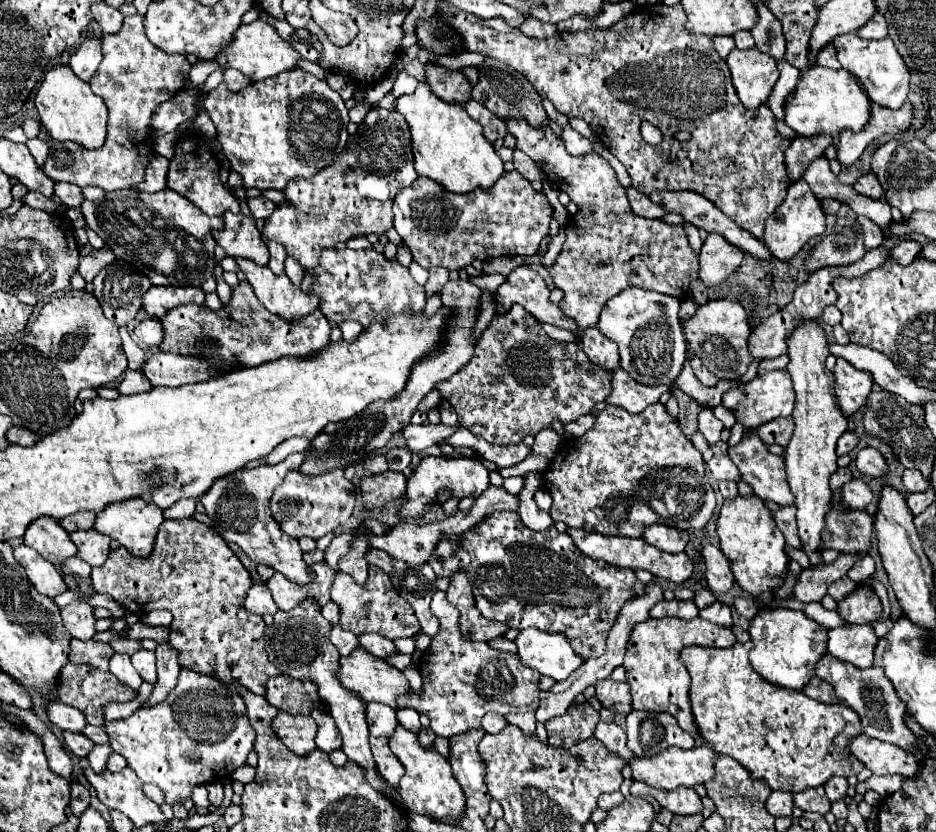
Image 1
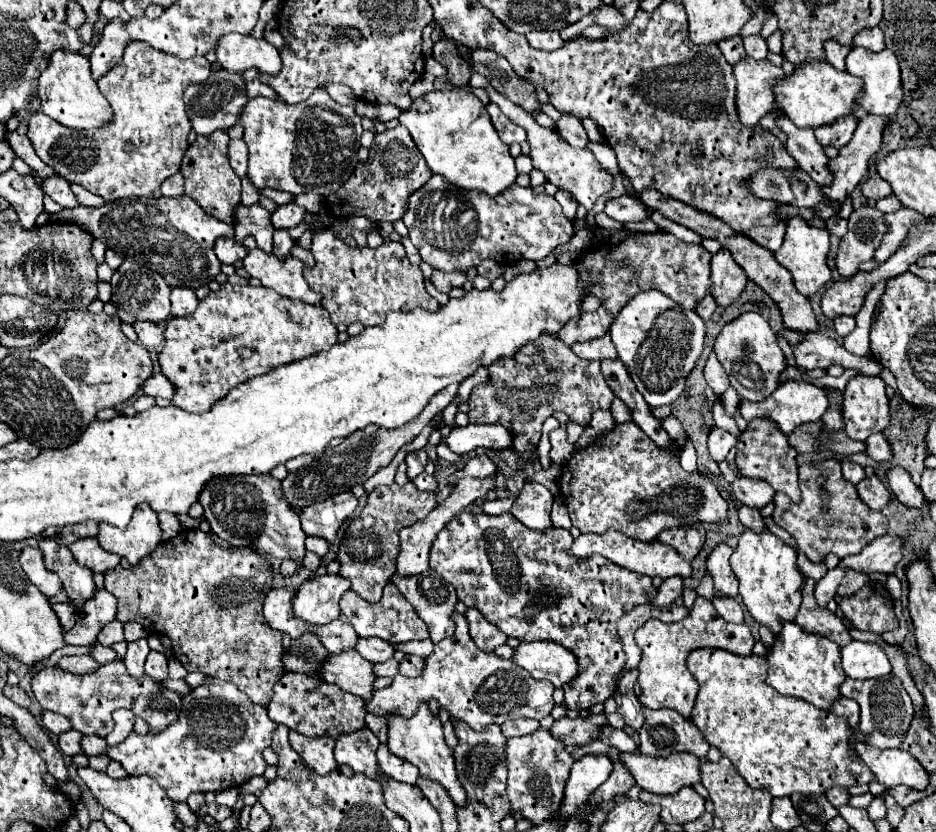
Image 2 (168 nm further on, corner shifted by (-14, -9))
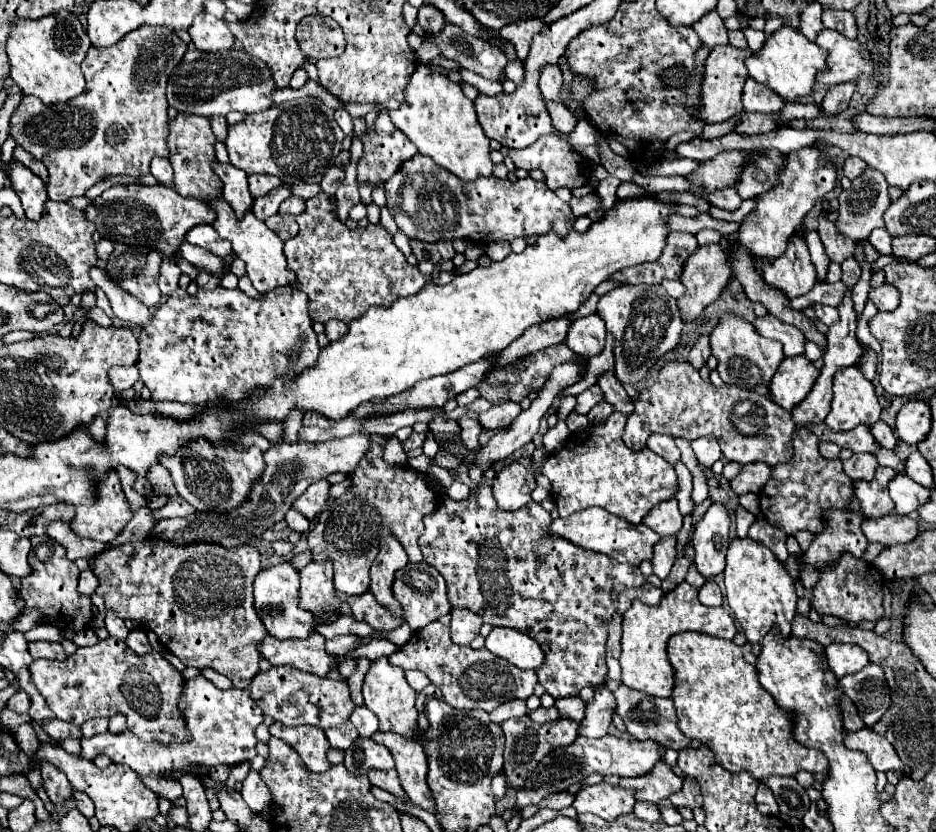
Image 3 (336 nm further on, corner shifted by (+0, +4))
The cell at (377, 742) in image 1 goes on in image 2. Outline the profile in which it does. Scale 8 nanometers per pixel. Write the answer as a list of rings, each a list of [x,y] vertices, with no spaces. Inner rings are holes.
[[[380,744],[378,748],[378,762],[380,762],[380,768],[386,776],[390,776],[392,780],[396,782],[406,782],[406,784],[416,784],[416,778],[418,778],[418,772],[414,768],[414,764],[408,764],[404,760],[400,760],[398,756],[392,756],[392,752],[388,752],[388,746],[386,744]]]

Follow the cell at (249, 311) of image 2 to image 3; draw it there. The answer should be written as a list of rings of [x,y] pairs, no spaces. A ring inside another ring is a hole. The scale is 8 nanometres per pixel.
[[[290,285],[260,293],[258,299],[248,297],[238,287],[216,287],[212,291],[198,289],[196,295],[178,289],[156,307],[152,319],[142,327],[138,337],[140,379],[150,389],[154,401],[206,405],[218,397],[226,401],[246,399],[248,391],[270,385],[278,375],[294,375],[294,371],[304,371],[314,363],[320,347],[312,323],[308,315],[308,295]]]

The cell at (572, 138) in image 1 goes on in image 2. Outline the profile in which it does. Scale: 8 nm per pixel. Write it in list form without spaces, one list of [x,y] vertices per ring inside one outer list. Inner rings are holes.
[[[562,114],[560,120],[556,122],[556,130],[560,132],[560,136],[564,136],[564,140],[570,146],[574,146],[574,148],[586,148],[588,136],[586,136],[586,130],[584,130],[580,118],[576,118],[572,114]]]

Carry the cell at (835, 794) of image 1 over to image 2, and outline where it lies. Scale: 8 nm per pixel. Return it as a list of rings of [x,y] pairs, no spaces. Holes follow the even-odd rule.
[[[832,788],[832,790],[828,790],[824,796],[828,798],[828,802],[830,802],[834,808],[844,806],[844,804],[848,802],[848,798],[850,798],[850,794],[848,794],[846,788]]]

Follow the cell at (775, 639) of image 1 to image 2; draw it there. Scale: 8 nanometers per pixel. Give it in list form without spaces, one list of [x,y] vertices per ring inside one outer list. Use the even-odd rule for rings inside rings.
[[[786,622],[782,632],[776,636],[772,652],[768,652],[768,676],[766,684],[778,694],[794,696],[804,702],[814,704],[820,710],[830,710],[830,706],[840,698],[840,684],[846,674],[840,666],[840,648],[832,640],[804,632],[796,622]]]

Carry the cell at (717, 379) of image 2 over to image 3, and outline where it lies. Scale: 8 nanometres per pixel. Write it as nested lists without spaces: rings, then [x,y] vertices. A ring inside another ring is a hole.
[[[702,335],[702,337],[696,341],[696,345],[692,347],[692,351],[690,351],[690,355],[688,355],[688,361],[692,363],[694,369],[702,369],[702,367],[706,365],[706,361],[708,361],[710,355],[712,355],[712,353],[710,353],[708,335]]]

